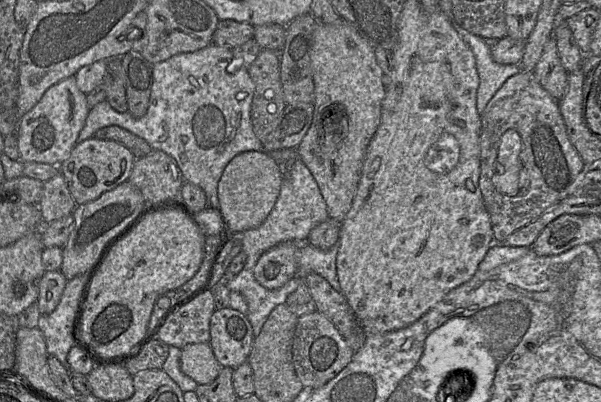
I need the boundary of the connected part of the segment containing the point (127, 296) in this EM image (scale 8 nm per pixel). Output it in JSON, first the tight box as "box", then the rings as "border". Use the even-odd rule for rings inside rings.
{"box":[81,206,205,357],"border":[[[168,206],[149,214],[112,248],[93,277],[81,324],[82,339],[104,357],[128,352],[149,331],[156,299],[181,287],[197,273],[204,258],[204,246],[205,236],[194,220],[194,213]]]}

